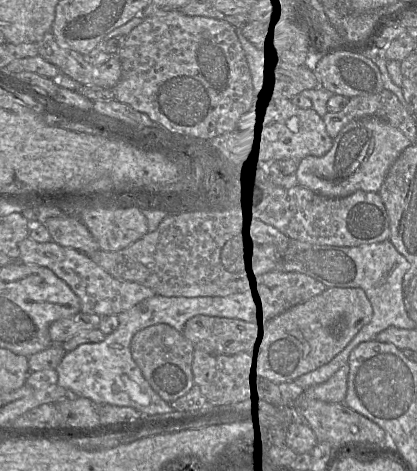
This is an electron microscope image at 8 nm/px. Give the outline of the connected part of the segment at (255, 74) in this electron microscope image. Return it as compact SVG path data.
M239 28L235 32L248 66L250 91L268 88L273 80L272 63L242 35Z

